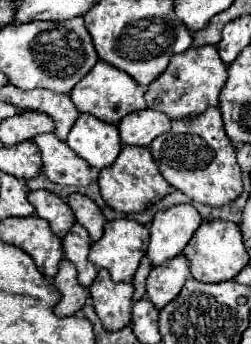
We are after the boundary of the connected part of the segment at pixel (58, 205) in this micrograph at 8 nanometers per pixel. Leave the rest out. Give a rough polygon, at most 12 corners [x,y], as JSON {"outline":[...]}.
{"outline":[[50,190],[30,192],[36,214],[62,238],[74,224],[70,206]]}

